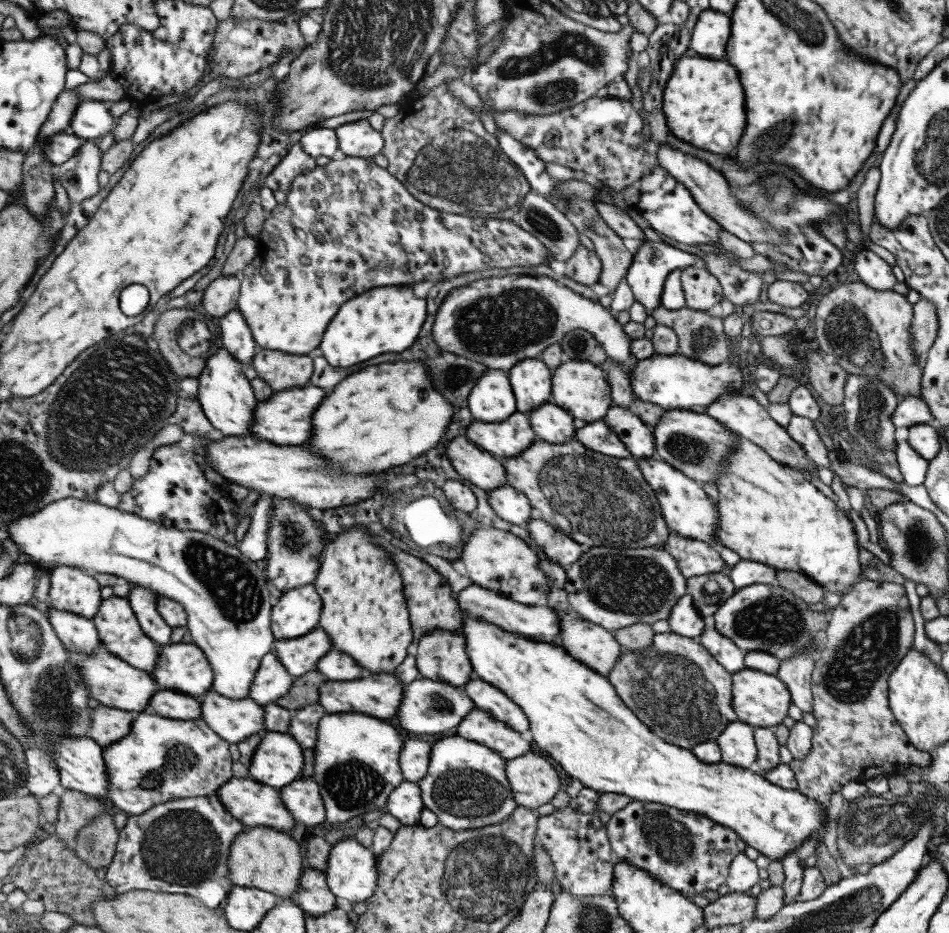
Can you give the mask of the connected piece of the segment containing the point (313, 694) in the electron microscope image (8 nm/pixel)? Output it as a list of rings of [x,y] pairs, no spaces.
[[[318,669],[296,677],[292,687],[286,695],[283,695],[276,703],[289,710],[305,708],[319,703],[321,700],[320,688],[329,681],[326,674]]]

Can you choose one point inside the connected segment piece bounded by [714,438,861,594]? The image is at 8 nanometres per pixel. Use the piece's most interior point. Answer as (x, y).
(767, 512)

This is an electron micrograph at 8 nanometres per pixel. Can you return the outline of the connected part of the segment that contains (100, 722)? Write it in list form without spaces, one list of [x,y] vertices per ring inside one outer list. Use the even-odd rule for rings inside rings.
[[[105,705],[99,706],[93,712],[93,721],[88,734],[104,747],[125,738],[132,729],[132,724],[140,713],[126,711]]]

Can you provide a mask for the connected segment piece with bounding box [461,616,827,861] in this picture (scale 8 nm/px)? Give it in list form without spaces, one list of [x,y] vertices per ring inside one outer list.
[[[465,616],[461,634],[465,652],[473,676],[492,684],[511,699],[528,720],[532,742],[538,750],[546,752],[583,787],[597,793],[613,793],[629,797],[633,801],[652,802],[688,813],[701,814],[709,821],[733,830],[739,839],[767,856],[770,861],[780,861],[785,854],[795,852],[807,838],[825,842],[827,824],[823,820],[826,807],[818,800],[811,800],[798,790],[783,790],[764,779],[754,769],[731,766],[724,762],[707,764],[690,751],[655,736],[627,708],[617,696],[611,683],[591,667],[571,658],[571,655],[555,643],[535,642],[522,636],[507,633],[497,627]]]

